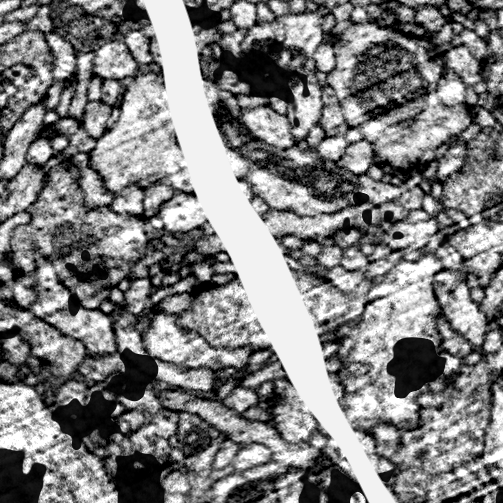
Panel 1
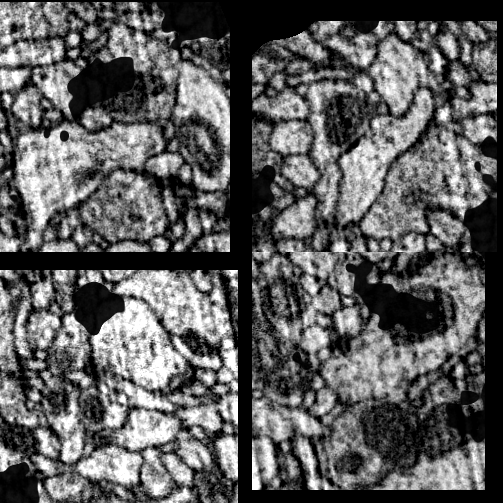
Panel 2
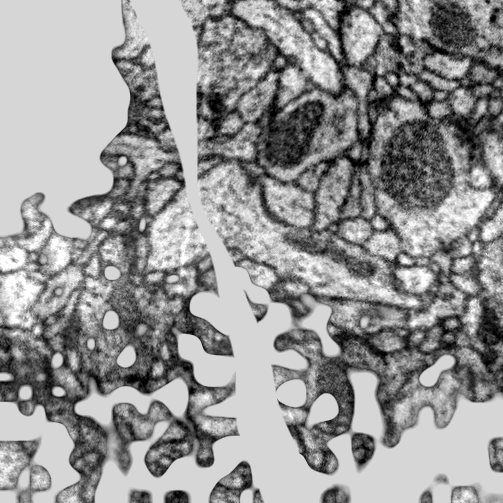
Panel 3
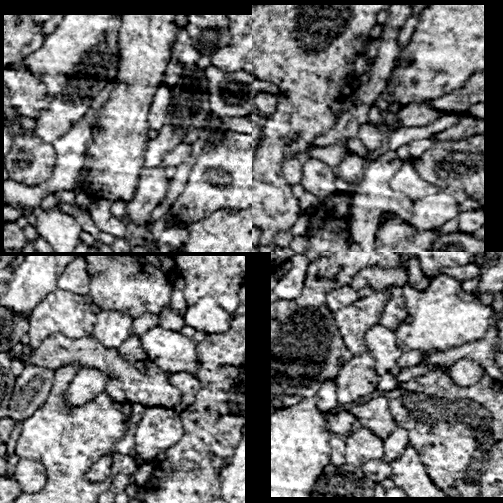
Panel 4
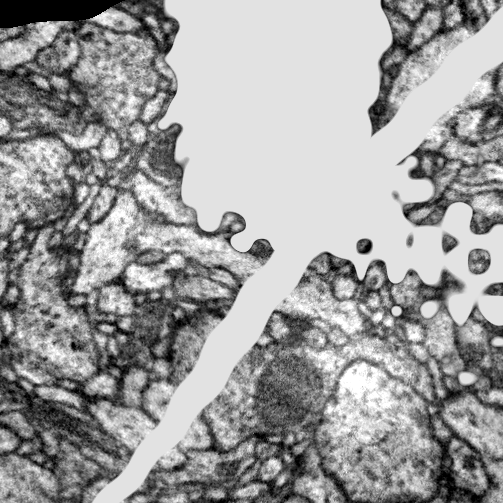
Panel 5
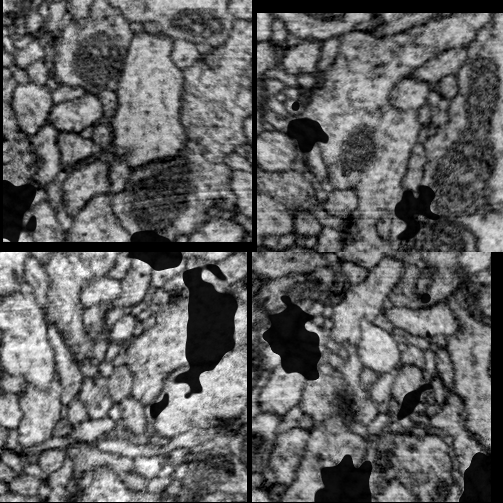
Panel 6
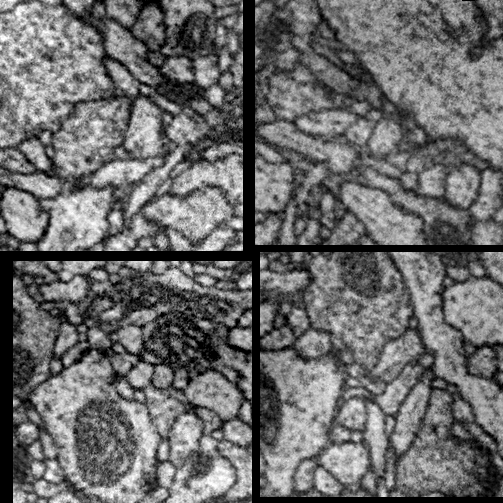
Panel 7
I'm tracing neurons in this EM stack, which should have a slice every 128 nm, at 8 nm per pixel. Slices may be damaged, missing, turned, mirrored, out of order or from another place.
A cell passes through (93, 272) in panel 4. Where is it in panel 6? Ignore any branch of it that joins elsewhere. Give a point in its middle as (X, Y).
(278, 256)

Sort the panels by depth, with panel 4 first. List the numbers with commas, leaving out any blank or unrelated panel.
4, 6, 2, 7, 1, 3, 5

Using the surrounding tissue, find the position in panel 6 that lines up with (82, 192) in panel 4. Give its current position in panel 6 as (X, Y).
(355, 370)

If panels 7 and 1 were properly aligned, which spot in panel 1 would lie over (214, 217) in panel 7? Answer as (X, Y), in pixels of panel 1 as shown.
(221, 314)

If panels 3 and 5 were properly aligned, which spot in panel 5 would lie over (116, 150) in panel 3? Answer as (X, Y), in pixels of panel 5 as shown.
(58, 151)

